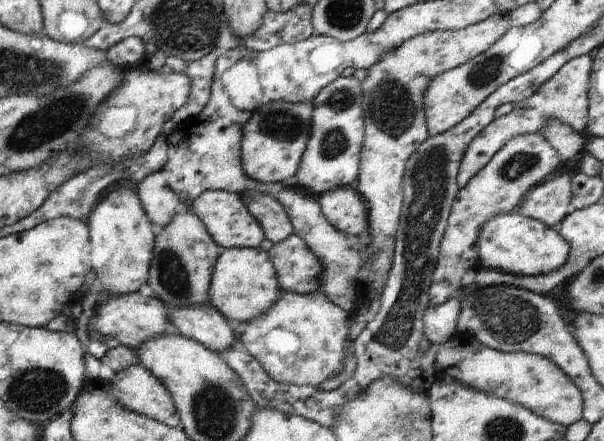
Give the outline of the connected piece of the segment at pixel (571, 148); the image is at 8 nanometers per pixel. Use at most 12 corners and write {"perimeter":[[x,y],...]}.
{"perimeter":[[548,120],[539,133],[562,162],[580,154],[587,135],[560,120]]}

